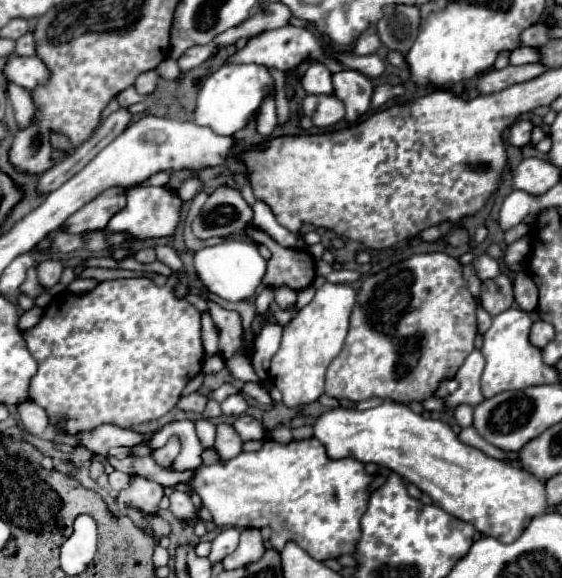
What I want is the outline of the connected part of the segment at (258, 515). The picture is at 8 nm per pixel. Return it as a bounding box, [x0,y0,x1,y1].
[193,437,379,561]

